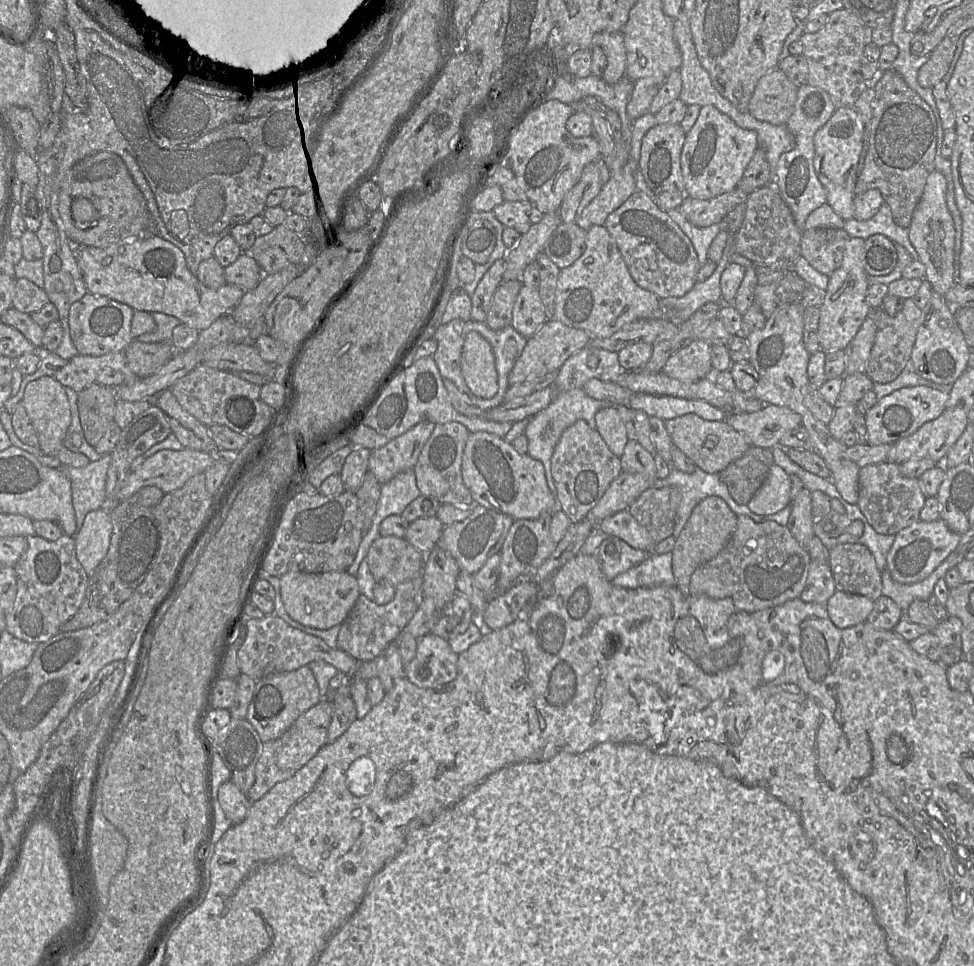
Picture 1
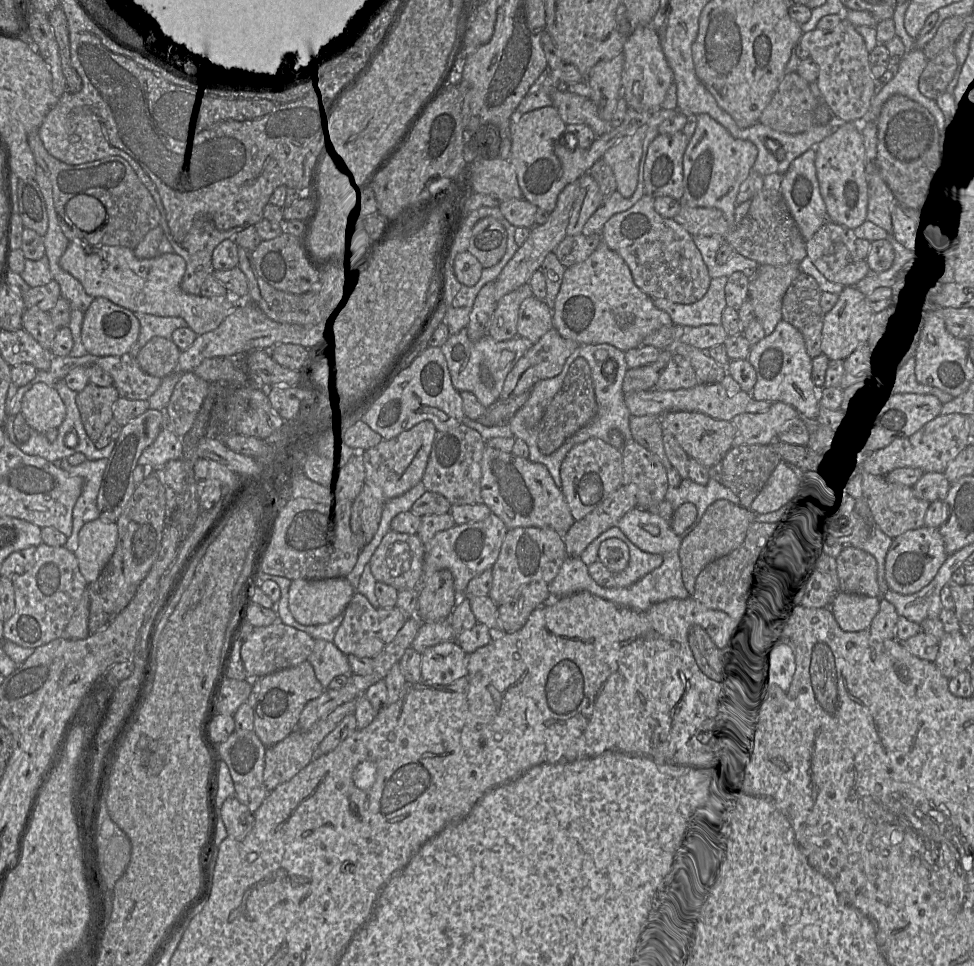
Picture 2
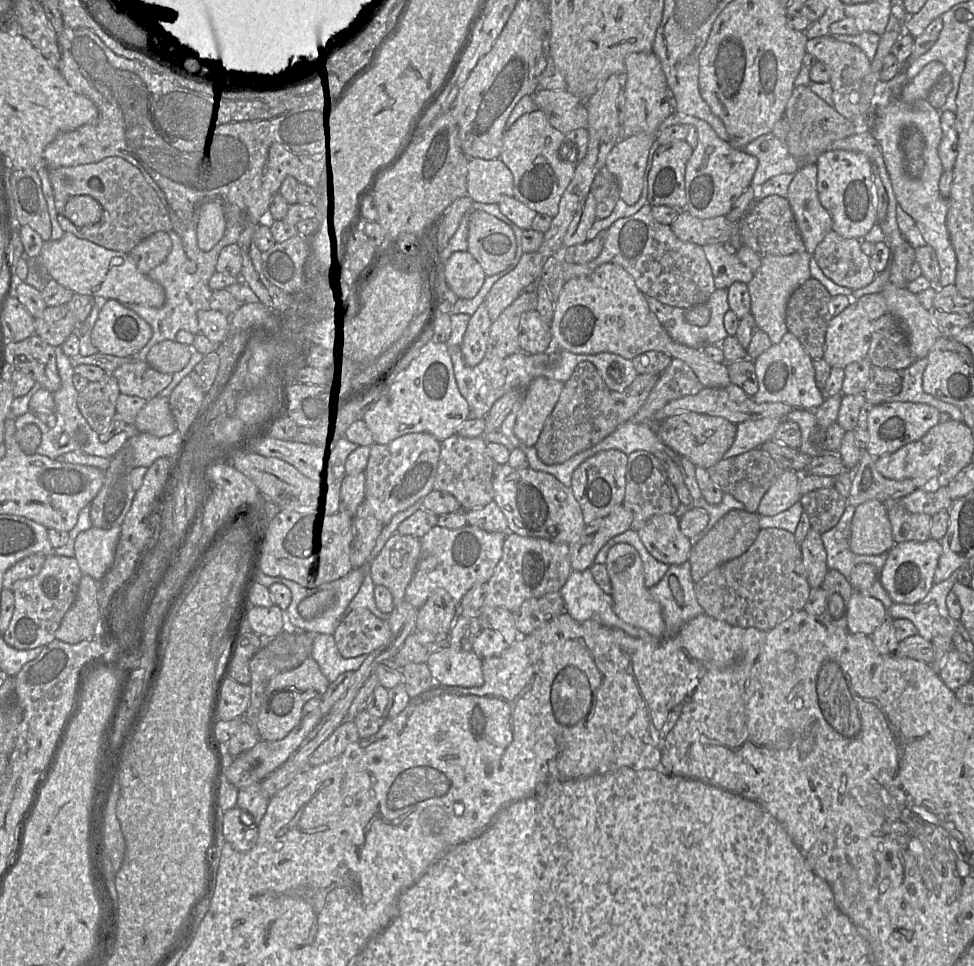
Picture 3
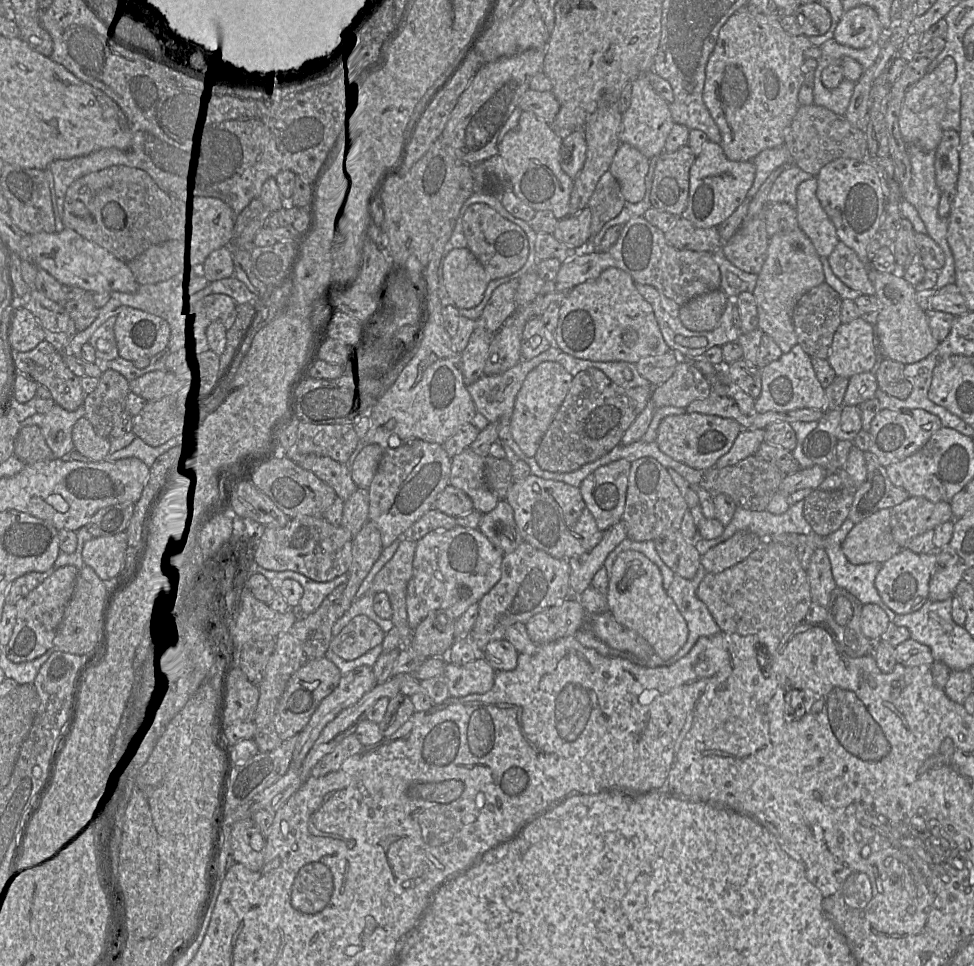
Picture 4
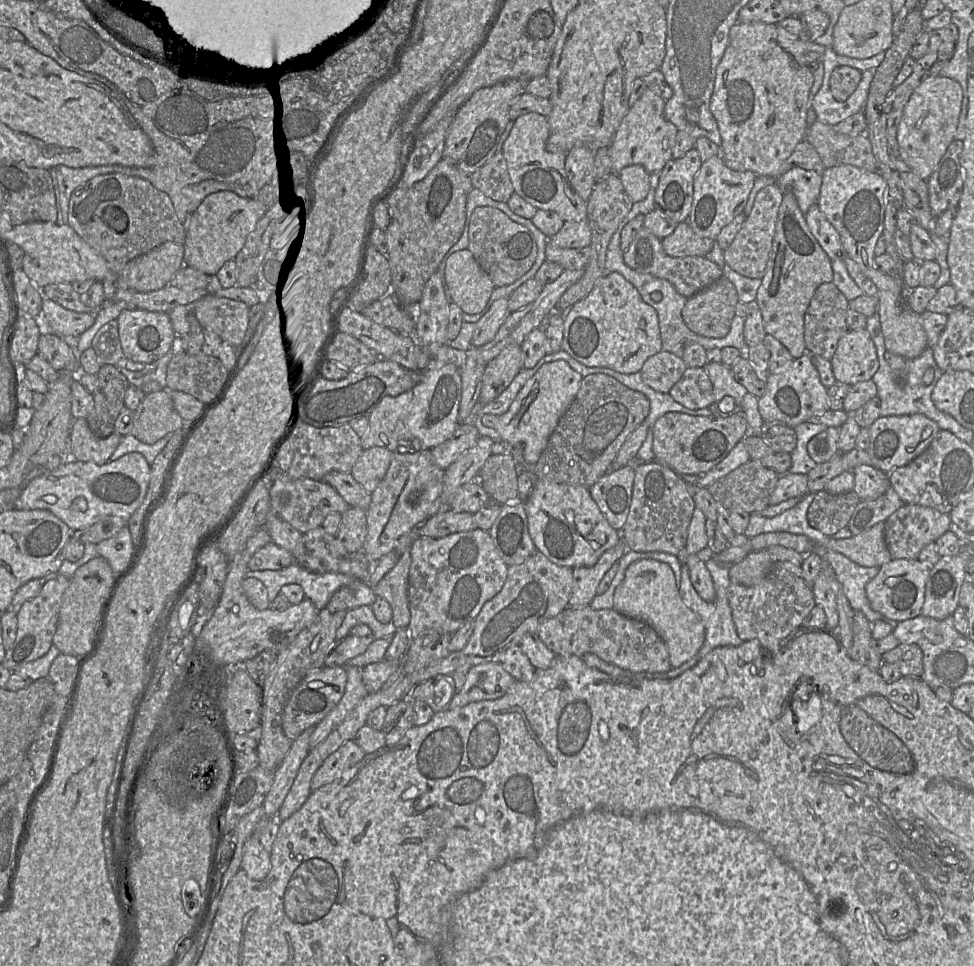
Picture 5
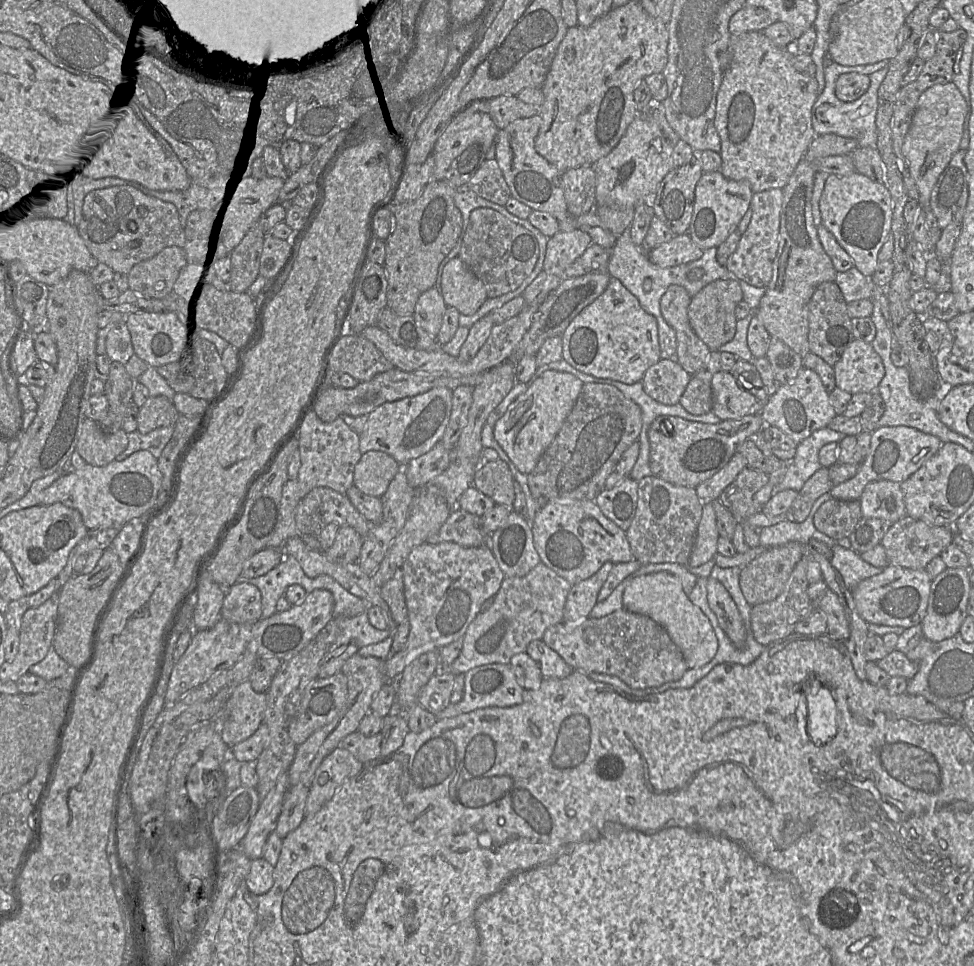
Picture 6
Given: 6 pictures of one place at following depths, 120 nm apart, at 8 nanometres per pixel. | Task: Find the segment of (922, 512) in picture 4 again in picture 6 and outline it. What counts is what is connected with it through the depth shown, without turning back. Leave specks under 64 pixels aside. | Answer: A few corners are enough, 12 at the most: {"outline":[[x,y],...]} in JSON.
{"outline":[[908,515],[881,544],[890,565],[926,569],[954,528]]}

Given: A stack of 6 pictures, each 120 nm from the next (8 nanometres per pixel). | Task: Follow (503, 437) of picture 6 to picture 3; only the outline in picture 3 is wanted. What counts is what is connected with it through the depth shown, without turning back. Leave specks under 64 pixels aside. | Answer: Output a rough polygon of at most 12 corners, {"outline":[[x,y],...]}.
{"outline":[[532,380],[514,426],[535,447],[564,383]]}

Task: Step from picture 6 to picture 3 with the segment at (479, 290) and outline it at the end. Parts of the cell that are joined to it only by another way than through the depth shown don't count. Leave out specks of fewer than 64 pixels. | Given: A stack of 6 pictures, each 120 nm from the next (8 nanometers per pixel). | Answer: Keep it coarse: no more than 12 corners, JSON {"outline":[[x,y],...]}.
{"outline":[[468,251],[444,266],[458,298],[471,299],[486,275]]}

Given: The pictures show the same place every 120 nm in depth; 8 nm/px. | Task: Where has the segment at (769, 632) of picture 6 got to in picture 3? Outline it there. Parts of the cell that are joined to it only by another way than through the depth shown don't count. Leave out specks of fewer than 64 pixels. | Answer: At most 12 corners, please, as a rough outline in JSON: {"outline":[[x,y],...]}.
{"outline":[[760,529],[695,583],[705,614],[768,631],[809,597],[793,533]]}

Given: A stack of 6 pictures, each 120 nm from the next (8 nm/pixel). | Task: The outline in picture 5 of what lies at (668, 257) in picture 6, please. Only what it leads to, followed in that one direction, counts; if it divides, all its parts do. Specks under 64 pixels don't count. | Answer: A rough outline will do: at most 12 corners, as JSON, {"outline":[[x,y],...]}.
{"outline":[[688,221],[662,239],[672,257],[706,256],[716,239],[697,235]]}

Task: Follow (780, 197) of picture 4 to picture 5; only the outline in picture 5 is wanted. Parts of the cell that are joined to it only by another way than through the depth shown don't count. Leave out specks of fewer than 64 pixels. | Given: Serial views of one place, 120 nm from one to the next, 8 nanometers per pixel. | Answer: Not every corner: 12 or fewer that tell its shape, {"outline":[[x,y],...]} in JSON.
{"outline":[[794,168],[776,183],[803,214],[818,204],[822,174]]}

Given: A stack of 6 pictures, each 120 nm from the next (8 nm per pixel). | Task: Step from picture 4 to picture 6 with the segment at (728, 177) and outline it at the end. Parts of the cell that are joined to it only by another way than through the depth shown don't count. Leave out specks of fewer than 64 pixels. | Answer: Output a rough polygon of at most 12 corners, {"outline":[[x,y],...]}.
{"outline":[[702,174],[688,234],[703,250],[737,230],[753,191]]}

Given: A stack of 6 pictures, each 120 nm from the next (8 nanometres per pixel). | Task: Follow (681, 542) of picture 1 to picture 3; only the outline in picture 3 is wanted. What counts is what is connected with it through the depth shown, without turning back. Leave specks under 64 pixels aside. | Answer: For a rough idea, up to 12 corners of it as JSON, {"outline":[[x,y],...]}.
{"outline":[[727,512],[692,545],[694,583],[745,553],[760,529],[757,512]]}

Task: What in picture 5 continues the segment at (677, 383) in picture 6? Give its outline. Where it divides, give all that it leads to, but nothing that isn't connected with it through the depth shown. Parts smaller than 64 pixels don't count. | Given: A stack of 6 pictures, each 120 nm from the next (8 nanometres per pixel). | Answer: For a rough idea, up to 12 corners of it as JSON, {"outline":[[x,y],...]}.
{"outline":[[661,351],[640,374],[653,390],[669,394],[687,368],[681,358]]}

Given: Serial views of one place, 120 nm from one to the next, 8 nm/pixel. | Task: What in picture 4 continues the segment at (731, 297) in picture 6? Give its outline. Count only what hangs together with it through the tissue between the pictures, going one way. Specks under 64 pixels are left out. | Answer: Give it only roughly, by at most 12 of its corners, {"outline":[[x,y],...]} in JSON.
{"outline":[[721,288],[681,306],[691,331],[717,327],[727,301]]}

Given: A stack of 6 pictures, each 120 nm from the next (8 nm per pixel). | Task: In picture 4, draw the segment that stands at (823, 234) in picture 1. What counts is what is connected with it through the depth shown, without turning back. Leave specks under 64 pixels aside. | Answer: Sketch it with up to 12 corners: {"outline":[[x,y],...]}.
{"outline":[[839,241],[828,256],[833,273],[862,295],[875,295],[868,266]]}

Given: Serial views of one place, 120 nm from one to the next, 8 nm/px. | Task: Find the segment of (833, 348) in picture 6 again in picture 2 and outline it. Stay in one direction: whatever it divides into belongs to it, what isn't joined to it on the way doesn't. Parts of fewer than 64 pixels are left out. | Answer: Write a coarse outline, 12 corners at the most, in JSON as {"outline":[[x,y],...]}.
{"outline":[[801,271],[782,298],[782,319],[822,353],[825,313],[816,280]]}

